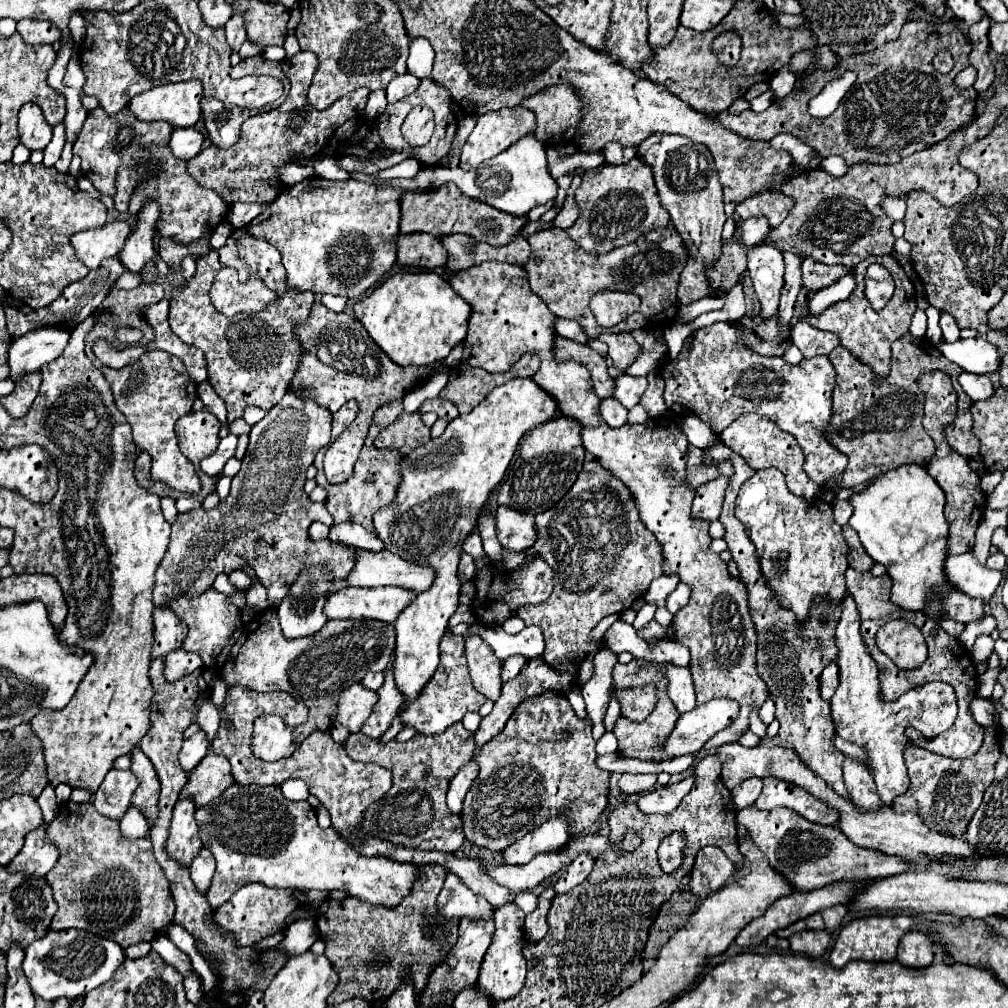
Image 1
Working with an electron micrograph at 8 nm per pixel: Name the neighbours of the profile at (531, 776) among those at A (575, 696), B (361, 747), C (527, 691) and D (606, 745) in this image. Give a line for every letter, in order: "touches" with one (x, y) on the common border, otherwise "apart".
A: touches (573, 709)
B: touches (462, 826)
C: touches (517, 708)
D: touches (595, 748)

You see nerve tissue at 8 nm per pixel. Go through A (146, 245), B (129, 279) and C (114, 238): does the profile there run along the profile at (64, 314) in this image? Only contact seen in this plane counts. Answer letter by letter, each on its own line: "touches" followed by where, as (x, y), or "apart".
A: touches (121, 263)
B: touches (118, 278)
C: touches (102, 261)

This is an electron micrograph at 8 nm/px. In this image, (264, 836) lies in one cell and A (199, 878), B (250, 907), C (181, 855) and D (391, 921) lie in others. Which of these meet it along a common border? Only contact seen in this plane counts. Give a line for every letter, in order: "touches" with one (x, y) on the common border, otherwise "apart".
A: touches (215, 866)
B: touches (256, 882)
C: touches (197, 827)
D: touches (388, 905)

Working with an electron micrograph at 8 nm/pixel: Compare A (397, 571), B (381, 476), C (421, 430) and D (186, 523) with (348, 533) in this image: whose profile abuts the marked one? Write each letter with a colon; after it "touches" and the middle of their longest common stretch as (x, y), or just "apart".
A: touches (368, 550)
B: touches (356, 522)
C: apart
D: touches (340, 543)

